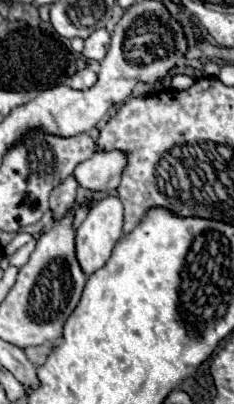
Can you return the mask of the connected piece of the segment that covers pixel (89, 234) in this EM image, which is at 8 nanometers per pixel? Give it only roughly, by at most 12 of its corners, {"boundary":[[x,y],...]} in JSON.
{"boundary":[[117,196],[95,204],[75,234],[81,270],[103,268],[123,228]]}

